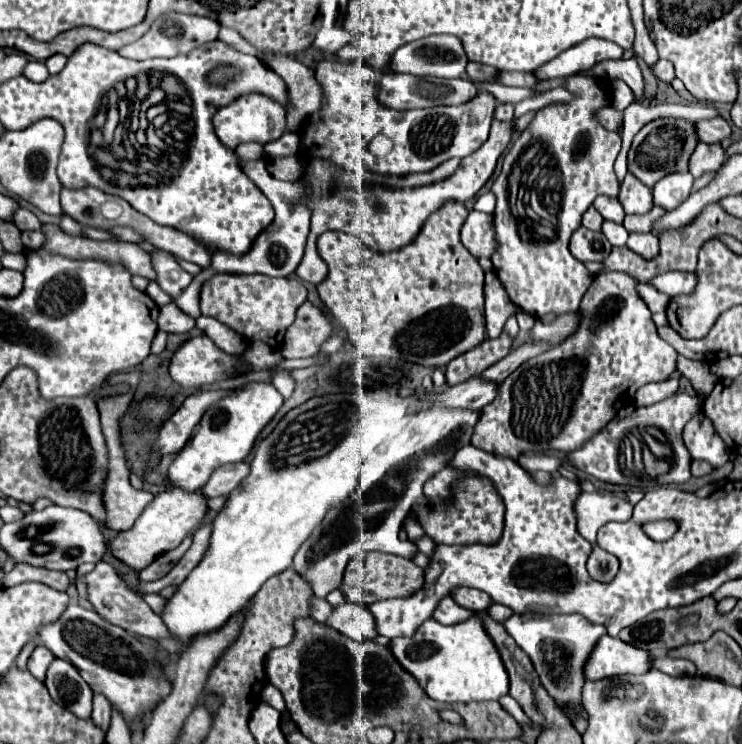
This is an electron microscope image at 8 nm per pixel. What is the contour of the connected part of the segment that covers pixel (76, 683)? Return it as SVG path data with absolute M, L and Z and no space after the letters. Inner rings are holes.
M53 660L49 666L45 686L59 706L67 708L79 718L89 718L93 712L93 690L79 676L77 668L65 660Z

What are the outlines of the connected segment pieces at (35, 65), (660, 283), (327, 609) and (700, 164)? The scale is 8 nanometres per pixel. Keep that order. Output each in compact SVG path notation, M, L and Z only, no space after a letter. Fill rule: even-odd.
M29 60L29 64L25 66L25 72L23 72L23 76L27 76L27 78L31 78L31 80L35 80L35 82L41 82L41 80L45 80L47 76L49 76L49 70L47 70L47 66L43 64L43 62L37 62L37 60Z
M665 272L659 274L651 280L651 284L667 294L669 298L677 298L681 294L693 294L695 286L697 286L697 276L695 272Z
M319 598L311 600L311 618L315 618L317 622L327 624L331 618L331 612L333 612L333 606L327 600L319 600Z
M699 144L697 152L693 152L689 160L689 172L699 178L707 172L717 172L721 164L725 162L725 150L721 144Z

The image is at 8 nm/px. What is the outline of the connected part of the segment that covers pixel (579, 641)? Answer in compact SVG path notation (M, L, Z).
M513 614L509 620L503 622L505 630L513 636L513 640L527 652L531 658L543 688L555 700L563 716L573 724L579 716L587 720L587 712L581 704L581 692L585 684L585 664L597 646L599 638L607 634L601 624L589 622L581 614L553 614L553 616L537 616L537 614Z

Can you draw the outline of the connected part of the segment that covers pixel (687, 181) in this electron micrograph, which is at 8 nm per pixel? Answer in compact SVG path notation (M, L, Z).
M689 172L669 174L665 176L665 180L659 180L653 186L653 202L655 206L673 210L689 198L691 188L693 188L693 176Z

